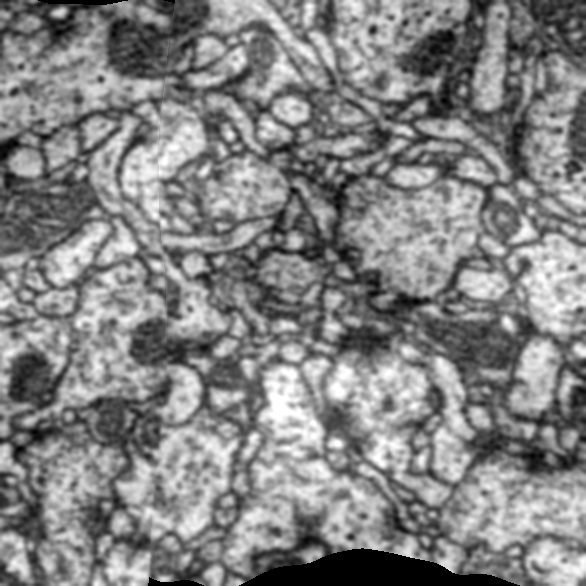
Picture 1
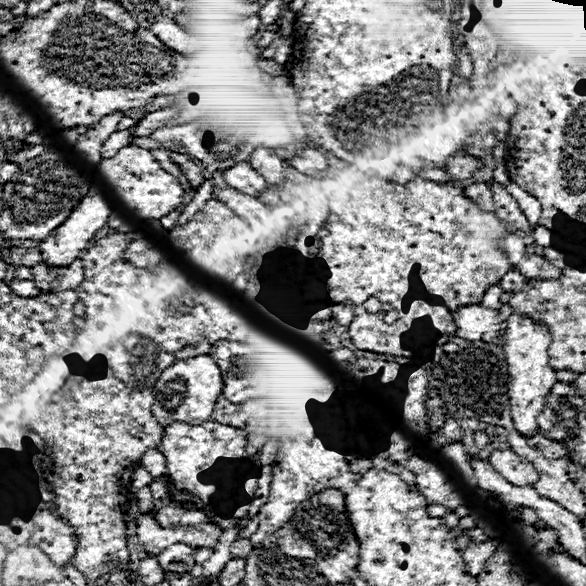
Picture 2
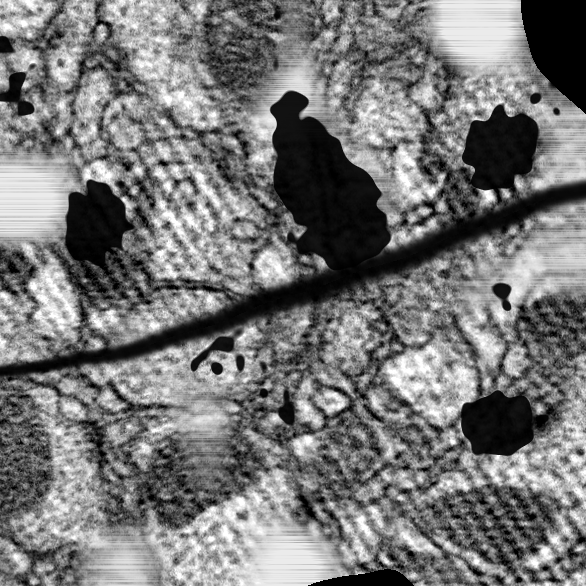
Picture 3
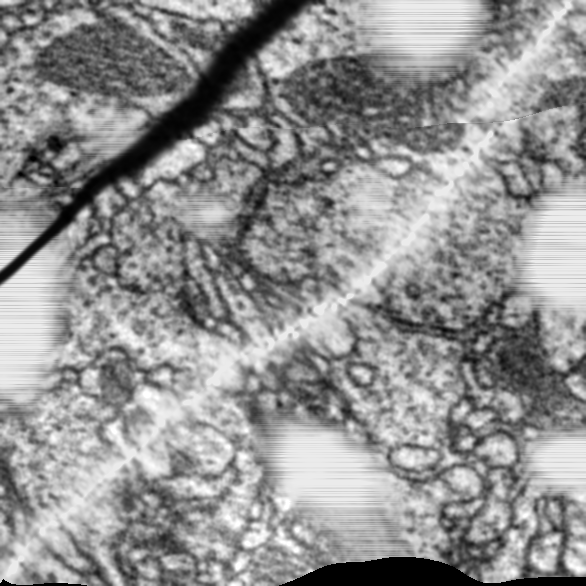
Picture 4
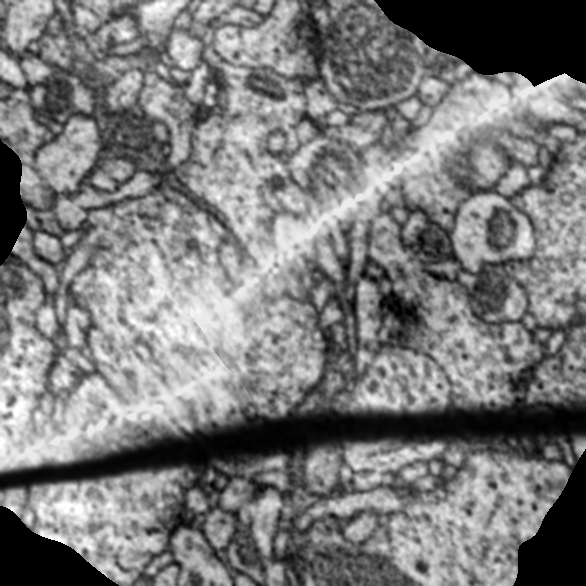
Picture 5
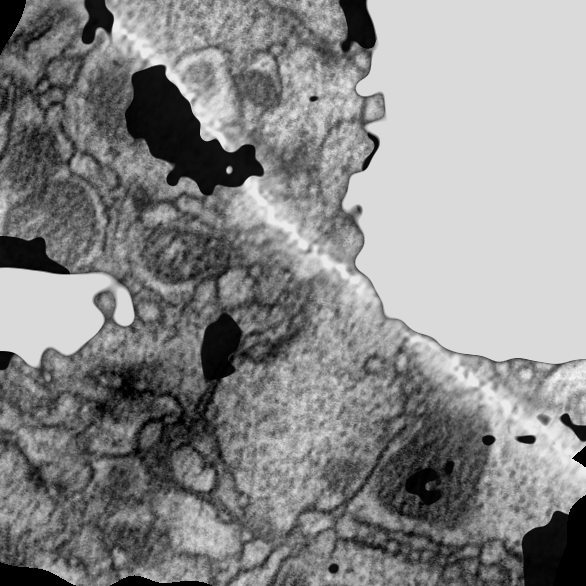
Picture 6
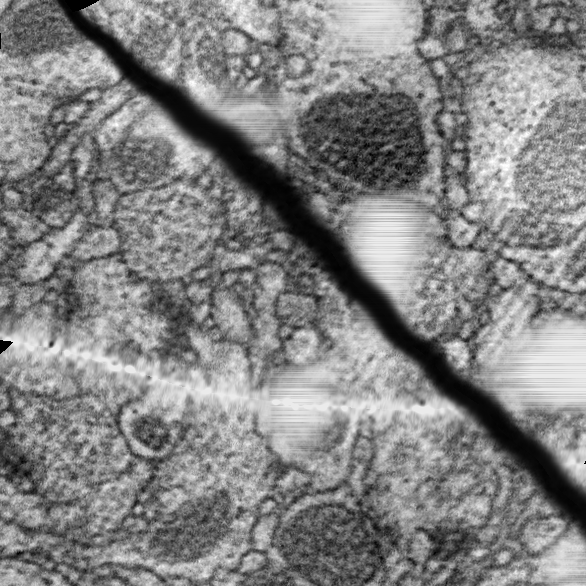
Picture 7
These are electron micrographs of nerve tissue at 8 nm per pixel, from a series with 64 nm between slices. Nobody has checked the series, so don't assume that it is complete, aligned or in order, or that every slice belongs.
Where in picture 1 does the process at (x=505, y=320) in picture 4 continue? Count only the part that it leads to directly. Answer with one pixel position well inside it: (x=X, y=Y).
(x=483, y=286)

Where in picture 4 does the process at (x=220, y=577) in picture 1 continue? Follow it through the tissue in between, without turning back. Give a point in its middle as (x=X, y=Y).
(x=240, y=563)

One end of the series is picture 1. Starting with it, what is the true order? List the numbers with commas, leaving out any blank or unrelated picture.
1, 2, 3, 4, 5, 6, 7

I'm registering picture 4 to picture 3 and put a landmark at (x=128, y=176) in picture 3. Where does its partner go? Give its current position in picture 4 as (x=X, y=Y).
(x=469, y=443)

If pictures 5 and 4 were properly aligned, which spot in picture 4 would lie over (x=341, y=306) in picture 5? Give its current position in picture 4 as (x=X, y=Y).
(x=239, y=292)

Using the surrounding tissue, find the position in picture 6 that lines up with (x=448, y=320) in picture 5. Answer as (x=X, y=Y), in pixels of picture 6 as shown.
(x=288, y=128)

